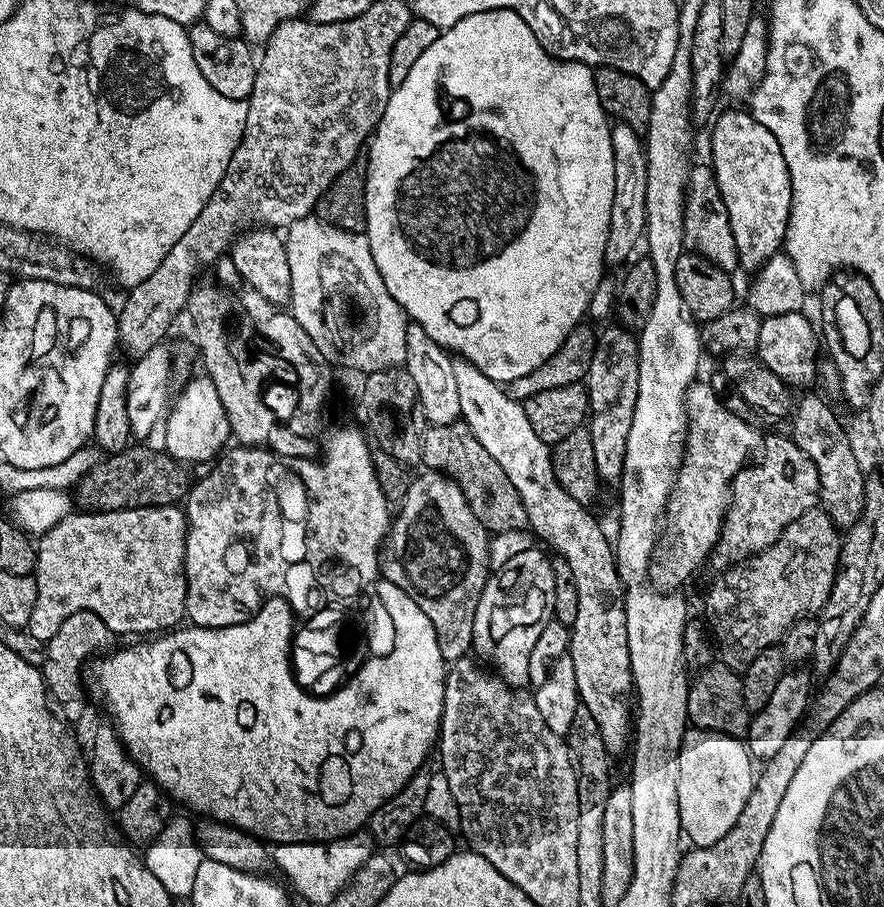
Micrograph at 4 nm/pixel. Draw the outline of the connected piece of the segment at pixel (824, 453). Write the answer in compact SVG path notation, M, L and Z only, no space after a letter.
M806 394L800 400L797 399L791 420L792 441L814 462L815 469L818 470L821 507L839 529L851 528L864 511L866 474L862 472L843 426L833 410L814 394Z

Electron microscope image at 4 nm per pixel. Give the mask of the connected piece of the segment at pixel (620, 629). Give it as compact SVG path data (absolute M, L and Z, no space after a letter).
M463 358L453 359L452 366L454 368L454 383L458 386L458 404L463 423L468 425L468 428L474 434L474 438L478 438L478 442L482 442L482 447L486 450L486 454L490 454L490 458L494 458L494 462L498 462L498 466L502 466L502 470L506 470L506 478L510 478L510 482L514 482L514 490L518 490L518 498L528 515L528 528L539 539L541 536L556 551L555 555L569 564L570 571L574 574L574 586L578 590L578 618L574 618L574 622L570 626L570 655L574 662L574 678L578 682L580 703L586 706L586 710L590 710L590 714L594 714L594 722L598 722L598 730L602 734L602 742L606 742L606 750L609 754L617 754L616 752L622 751L624 747L627 749L630 744L630 693L633 691L633 687L632 663L630 662L630 650L628 649L628 639L626 638L626 610L624 609L626 586L620 581L620 575L616 569L616 553L613 541L610 539L610 536L604 533L603 526L588 513L591 511L585 505L578 503L574 498L570 498L570 494L566 494L566 490L558 482L556 471L552 465L552 448L544 444L538 434L534 432L534 427L526 416L523 403L508 395L507 391L497 381L486 378L486 374L482 374L469 360Z

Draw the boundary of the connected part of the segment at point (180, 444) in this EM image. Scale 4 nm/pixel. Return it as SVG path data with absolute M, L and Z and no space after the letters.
M207 375L198 376L185 386L177 400L175 397L163 425L165 453L187 464L213 461L227 447L232 436L228 416L214 384Z

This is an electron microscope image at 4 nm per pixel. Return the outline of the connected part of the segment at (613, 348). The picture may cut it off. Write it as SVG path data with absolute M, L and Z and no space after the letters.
M620 326L602 331L596 338L594 358L586 377L588 411L586 427L594 442L594 466L605 485L619 485L624 473L626 438L634 422L634 406L638 402L638 354L640 345L631 331Z

